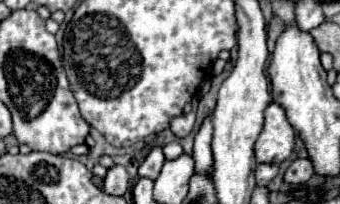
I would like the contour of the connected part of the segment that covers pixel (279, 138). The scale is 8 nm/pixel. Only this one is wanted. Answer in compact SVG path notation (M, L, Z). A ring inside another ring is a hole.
M271 103L265 109L265 127L255 143L257 163L281 163L295 149L295 129L287 121L285 109Z

